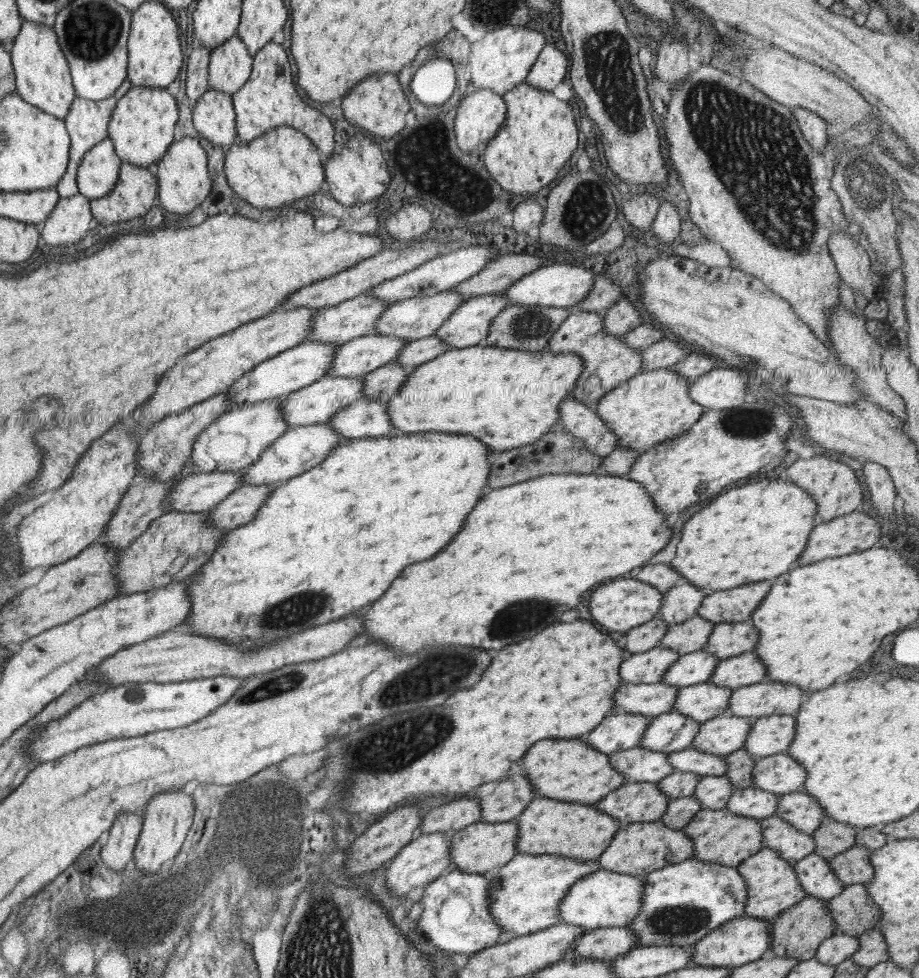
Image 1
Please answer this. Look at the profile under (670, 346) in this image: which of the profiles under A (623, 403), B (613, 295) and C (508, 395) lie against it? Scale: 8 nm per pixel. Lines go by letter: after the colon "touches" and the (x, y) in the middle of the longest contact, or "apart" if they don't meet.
A: touches (654, 369)
B: apart
C: apart

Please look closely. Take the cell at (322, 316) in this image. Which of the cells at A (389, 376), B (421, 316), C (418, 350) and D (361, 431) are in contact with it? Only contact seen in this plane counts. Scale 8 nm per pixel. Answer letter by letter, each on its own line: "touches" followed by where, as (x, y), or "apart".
A: apart
B: touches (378, 315)
C: apart
D: apart

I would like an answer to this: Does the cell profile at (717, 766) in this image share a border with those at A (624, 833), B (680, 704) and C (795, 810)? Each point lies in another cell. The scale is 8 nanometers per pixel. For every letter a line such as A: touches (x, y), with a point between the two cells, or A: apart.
A: apart
B: apart
C: apart

